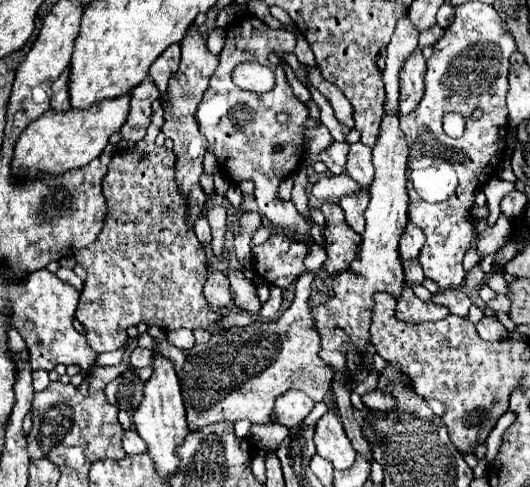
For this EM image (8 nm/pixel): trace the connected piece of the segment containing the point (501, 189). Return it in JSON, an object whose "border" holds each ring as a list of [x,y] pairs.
{"border":[[[491,178],[483,185],[482,191],[486,195],[487,205],[490,210],[490,216],[487,221],[488,226],[493,226],[497,221],[502,198],[514,189],[514,183],[499,178]]]}

